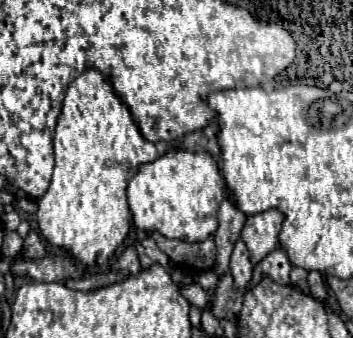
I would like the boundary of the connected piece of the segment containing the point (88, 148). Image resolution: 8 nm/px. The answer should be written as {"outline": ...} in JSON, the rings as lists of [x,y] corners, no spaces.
{"outline":[[[86,68],[70,86],[62,104],[62,114],[54,134],[56,166],[46,194],[38,200],[38,226],[42,236],[52,246],[62,246],[88,268],[106,266],[114,250],[124,242],[130,230],[130,208],[126,200],[126,186],[136,174],[138,166],[158,158],[158,150],[148,142],[130,112],[130,108],[116,96],[110,80],[98,68]]]}

